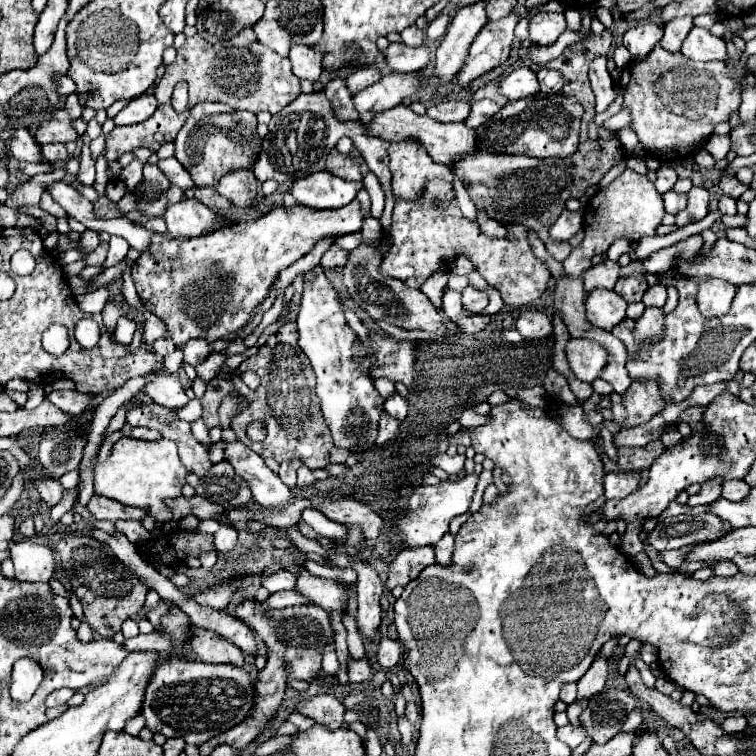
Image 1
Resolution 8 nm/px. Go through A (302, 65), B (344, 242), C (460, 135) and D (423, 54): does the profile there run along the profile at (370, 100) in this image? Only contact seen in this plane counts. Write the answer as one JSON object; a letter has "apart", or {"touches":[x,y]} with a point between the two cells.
{"A":"apart","B":"apart","C":{"touches":[382,110]},"D":{"touches":[409,72]}}

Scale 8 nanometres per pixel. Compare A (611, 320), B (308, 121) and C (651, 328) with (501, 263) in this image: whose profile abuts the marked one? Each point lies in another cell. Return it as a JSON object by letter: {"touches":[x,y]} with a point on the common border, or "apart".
{"A":"apart","B":{"touches":[391,218]},"C":"apart"}

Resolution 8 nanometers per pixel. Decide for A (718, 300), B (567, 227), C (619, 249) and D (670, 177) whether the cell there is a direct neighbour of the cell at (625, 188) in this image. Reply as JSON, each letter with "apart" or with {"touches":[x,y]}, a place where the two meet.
{"A":"apart","B":{"touches":[583,220]},"C":{"touches":[620,238]},"D":{"touches":[656,189]}}

